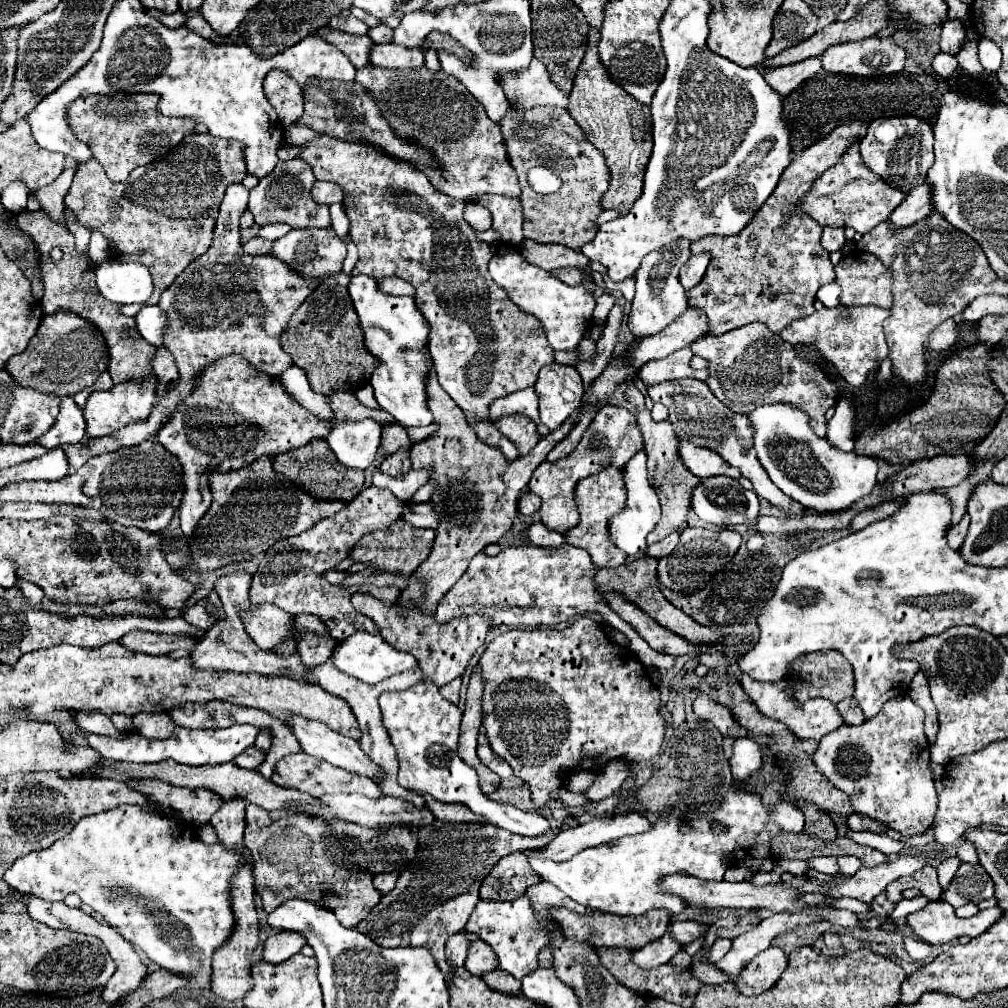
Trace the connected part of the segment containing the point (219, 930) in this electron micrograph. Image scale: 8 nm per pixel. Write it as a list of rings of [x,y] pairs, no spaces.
[[[115,806],[111,810],[105,810],[101,814],[91,814],[91,816],[85,816],[81,818],[73,830],[55,840],[49,848],[45,850],[37,850],[37,852],[29,852],[27,856],[19,858],[13,862],[13,866],[5,872],[3,880],[19,894],[33,894],[33,896],[39,896],[43,900],[63,900],[67,894],[77,894],[83,904],[87,904],[89,908],[93,908],[99,916],[105,918],[107,924],[111,924],[127,942],[135,944],[137,948],[141,948],[145,952],[145,956],[155,962],[157,966],[161,966],[163,970],[183,978],[187,982],[187,986],[191,988],[193,996],[201,996],[209,984],[211,984],[211,978],[213,978],[213,972],[211,972],[211,962],[213,962],[213,954],[223,946],[223,942],[227,942],[235,930],[235,918],[233,918],[233,908],[231,908],[231,882],[233,878],[237,876],[241,868],[241,856],[235,854],[233,850],[225,850],[223,846],[219,844],[205,844],[197,838],[197,832],[195,832],[195,826],[193,824],[187,824],[183,820],[169,820],[167,816],[157,816],[155,812],[149,812],[149,810],[143,810],[141,806]]]

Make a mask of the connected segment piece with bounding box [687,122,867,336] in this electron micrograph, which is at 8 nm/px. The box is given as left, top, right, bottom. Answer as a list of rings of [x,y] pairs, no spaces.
[[[865,122],[843,124],[803,152],[795,152],[771,198],[767,198],[759,214],[737,238],[701,238],[691,244],[691,256],[699,252],[711,256],[703,280],[687,292],[689,306],[703,310],[707,316],[707,334],[719,336],[749,322],[767,322],[769,330],[781,332],[795,320],[815,312],[815,294],[819,286],[835,280],[835,270],[829,262],[829,252],[819,244],[823,228],[811,222],[811,218],[795,214],[795,202],[807,194],[811,182],[823,170],[839,162],[843,150],[853,140],[863,138],[865,130]]]

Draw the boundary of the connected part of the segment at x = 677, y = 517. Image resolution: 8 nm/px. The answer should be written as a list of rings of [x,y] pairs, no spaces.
[[[629,386],[625,390],[625,396],[627,396],[627,400],[631,404],[637,406],[637,424],[641,428],[641,434],[643,434],[643,440],[645,440],[645,454],[649,458],[647,460],[649,482],[657,490],[659,500],[661,500],[661,510],[663,510],[659,524],[647,536],[647,544],[651,546],[651,544],[659,542],[661,538],[669,536],[673,530],[677,530],[677,528],[681,528],[685,524],[687,510],[689,510],[689,498],[691,498],[691,486],[697,486],[699,478],[695,478],[685,466],[681,466],[679,456],[675,454],[675,450],[677,450],[677,436],[673,432],[673,426],[669,422],[655,422],[651,418],[649,410],[645,408],[645,398],[643,398],[643,394],[635,386]]]

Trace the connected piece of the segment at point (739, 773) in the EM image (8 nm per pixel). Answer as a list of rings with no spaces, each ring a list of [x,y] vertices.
[[[739,738],[733,744],[733,756],[729,764],[733,778],[747,778],[761,766],[759,746],[747,738]]]

